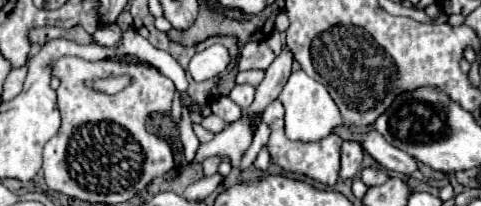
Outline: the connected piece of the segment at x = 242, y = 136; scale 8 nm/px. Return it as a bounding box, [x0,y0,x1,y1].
[195,117,253,167]

